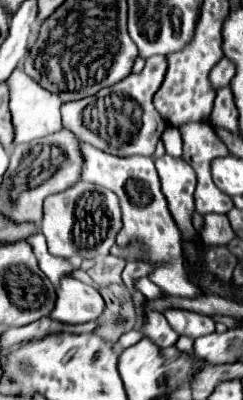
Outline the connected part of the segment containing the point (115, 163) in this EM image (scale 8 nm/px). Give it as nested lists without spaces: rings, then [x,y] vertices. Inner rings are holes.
[[[82,144],[82,152],[86,152],[86,164],[82,170],[82,180],[102,184],[110,190],[114,190],[120,198],[120,208],[122,208],[122,234],[118,234],[116,244],[124,246],[132,240],[142,240],[148,248],[148,258],[150,262],[160,264],[152,274],[150,280],[160,286],[166,294],[170,296],[180,296],[180,298],[200,298],[204,292],[188,280],[182,268],[182,248],[180,248],[180,232],[170,216],[168,202],[160,190],[160,178],[154,168],[154,160],[146,156],[112,156],[106,154],[90,144]]]

